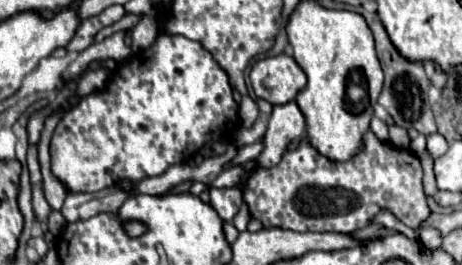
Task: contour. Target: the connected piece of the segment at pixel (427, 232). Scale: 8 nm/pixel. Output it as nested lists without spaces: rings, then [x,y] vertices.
[[[423,227],[423,229],[419,231],[419,239],[421,239],[421,243],[423,243],[425,247],[429,247],[429,249],[437,249],[437,247],[441,245],[441,241],[443,241],[439,229],[435,229],[435,227]]]

